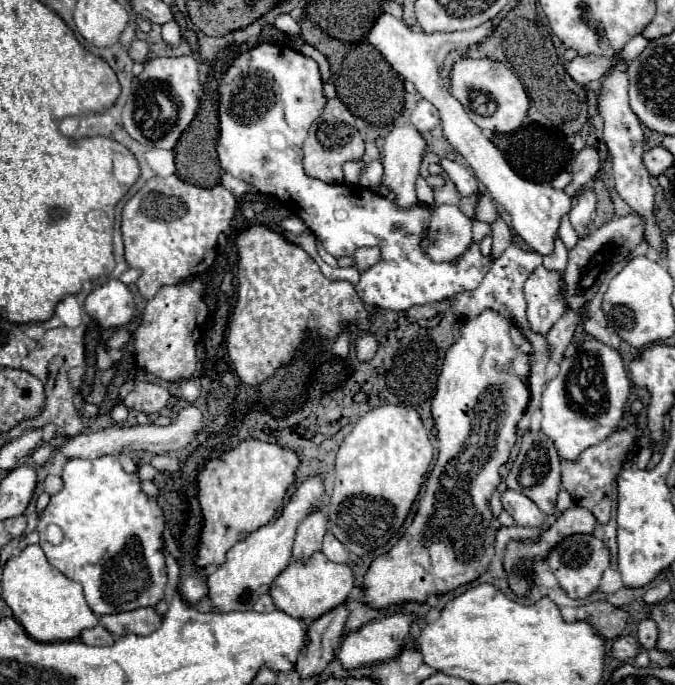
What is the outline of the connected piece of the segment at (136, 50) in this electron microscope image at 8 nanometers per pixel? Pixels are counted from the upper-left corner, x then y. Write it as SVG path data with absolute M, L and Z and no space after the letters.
M141 40L133 42L133 46L131 46L131 50L129 50L131 58L137 60L137 62L145 62L145 60L147 60L147 58L145 58L147 52L149 52L149 44L147 44L147 42L141 42Z

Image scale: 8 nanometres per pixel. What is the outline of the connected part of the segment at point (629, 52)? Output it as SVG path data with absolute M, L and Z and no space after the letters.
M639 34L639 36L635 36L633 40L629 40L627 42L627 46L623 46L623 50L617 54L617 60L621 58L621 60L633 60L633 58L637 58L643 50L645 50L645 46L647 46L649 42Z

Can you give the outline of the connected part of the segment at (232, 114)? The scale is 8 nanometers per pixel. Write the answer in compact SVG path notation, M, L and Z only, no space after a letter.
M261 44L253 50L239 54L229 68L223 72L219 80L219 142L217 142L217 156L221 170L227 174L249 182L255 186L261 194L277 196L281 202L295 208L299 218L307 224L307 228L321 238L323 248L333 256L347 256L353 254L359 246L377 246L381 250L381 260L367 270L367 276L359 280L355 286L359 298L369 306L389 308L389 310L409 310L417 304L433 304L441 302L445 298L451 298L453 294L475 290L483 276L489 272L493 258L481 256L479 246L471 244L467 252L459 256L457 264L433 264L427 254L419 250L419 242L423 238L423 228L429 226L431 208L429 206L415 206L411 210L397 210L393 200L379 196L373 190L361 188L361 186L349 186L349 184L325 184L319 180L309 178L303 172L303 140L307 138L311 122L323 114L327 104L325 92L323 92L323 80L321 72L315 60L299 54L291 46L275 46L275 44Z

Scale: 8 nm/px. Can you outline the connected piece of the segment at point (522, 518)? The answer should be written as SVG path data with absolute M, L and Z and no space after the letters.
M517 490L503 492L501 504L515 518L519 526L541 526L545 520L545 514L537 508L537 504Z

